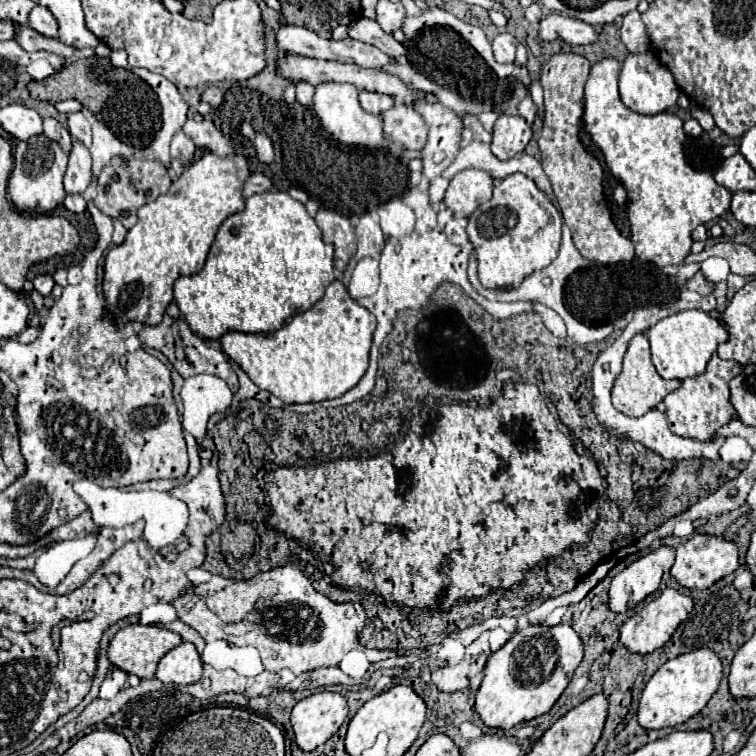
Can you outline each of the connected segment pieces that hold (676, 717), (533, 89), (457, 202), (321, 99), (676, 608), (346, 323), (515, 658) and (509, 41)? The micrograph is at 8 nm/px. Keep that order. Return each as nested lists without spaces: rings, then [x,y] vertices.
[[[698,648],[668,660],[664,666],[656,670],[656,674],[646,682],[642,690],[638,706],[640,726],[658,730],[686,722],[706,706],[706,702],[718,690],[720,678],[722,678],[722,664],[720,658],[710,648]]]
[[[533,80],[529,88],[529,94],[538,106],[538,116],[544,118],[544,92],[539,80]]]
[[[468,168],[458,172],[444,194],[446,206],[456,218],[468,218],[480,204],[492,198],[494,178],[478,168]]]
[[[324,82],[318,84],[314,90],[314,104],[312,104],[320,124],[326,132],[330,132],[338,142],[348,146],[362,146],[362,148],[382,148],[386,146],[386,138],[382,134],[380,118],[362,110],[358,102],[358,90],[352,84],[338,84],[338,82]]]
[[[664,588],[660,592],[658,598],[654,598],[650,604],[646,604],[640,612],[636,612],[634,616],[630,616],[624,626],[620,628],[620,642],[630,650],[630,652],[638,652],[638,654],[648,654],[654,652],[658,648],[662,648],[672,634],[676,632],[676,628],[688,618],[688,614],[692,612],[694,602],[692,598],[680,594],[674,588]]]
[[[334,280],[324,296],[306,312],[296,314],[284,328],[268,334],[244,334],[244,332],[226,332],[220,338],[224,354],[234,360],[250,380],[280,398],[284,404],[304,404],[304,402],[320,402],[328,398],[338,398],[348,392],[358,380],[364,376],[368,368],[368,352],[372,346],[372,332],[376,328],[376,318],[362,306],[358,306],[342,286],[342,282]]]
[[[530,624],[528,628],[516,630],[484,666],[484,680],[476,692],[476,712],[486,726],[504,730],[550,712],[566,690],[582,656],[582,640],[570,624]]]
[[[508,32],[498,34],[498,36],[492,40],[492,48],[494,48],[496,60],[498,60],[498,62],[504,62],[504,64],[514,62],[516,44],[518,44],[518,40],[516,40],[512,34],[508,34]]]

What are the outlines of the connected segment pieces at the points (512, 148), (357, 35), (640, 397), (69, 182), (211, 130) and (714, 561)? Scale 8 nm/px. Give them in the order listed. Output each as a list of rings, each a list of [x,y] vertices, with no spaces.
[[[502,114],[494,124],[494,140],[492,152],[500,160],[510,160],[518,152],[526,148],[532,138],[532,128],[526,124],[522,116]]]
[[[358,18],[348,28],[350,28],[350,38],[360,40],[364,44],[372,44],[384,54],[388,54],[390,58],[398,58],[406,54],[406,48],[400,42],[396,42],[392,34],[386,34],[376,20]]]
[[[636,334],[630,344],[628,350],[624,354],[624,364],[622,364],[622,372],[616,376],[614,386],[612,386],[612,404],[616,410],[620,410],[626,416],[642,416],[648,410],[652,410],[658,402],[664,400],[664,396],[668,392],[674,392],[680,388],[680,380],[664,380],[652,360],[650,360],[650,344],[646,334]]]
[[[74,140],[72,142],[72,152],[70,152],[70,162],[68,162],[68,168],[66,168],[66,174],[64,174],[64,188],[68,194],[82,194],[90,180],[92,180],[92,158],[90,158],[90,152],[88,148],[80,142],[80,140]]]
[[[188,118],[186,124],[182,126],[182,132],[190,136],[198,148],[212,150],[218,156],[228,156],[234,152],[230,138],[226,138],[210,118],[204,118],[204,120]]]
[[[694,534],[688,542],[680,544],[676,548],[676,562],[670,570],[672,578],[690,588],[690,590],[704,590],[712,586],[716,580],[732,574],[738,568],[738,548],[734,542],[724,540],[722,536],[710,536],[710,534]]]

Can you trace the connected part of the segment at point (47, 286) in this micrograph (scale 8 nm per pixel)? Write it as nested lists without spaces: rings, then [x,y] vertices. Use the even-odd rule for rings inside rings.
[[[40,274],[40,276],[36,276],[36,278],[32,280],[32,284],[34,284],[34,288],[36,288],[42,296],[48,296],[48,294],[52,292],[52,288],[54,288],[54,280],[52,280],[50,274]]]

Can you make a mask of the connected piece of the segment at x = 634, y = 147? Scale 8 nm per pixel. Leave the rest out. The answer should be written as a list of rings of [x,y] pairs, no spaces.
[[[604,58],[596,62],[590,70],[584,94],[584,128],[590,134],[592,142],[602,150],[606,164],[614,178],[618,178],[628,190],[628,220],[630,220],[630,238],[636,248],[636,256],[644,262],[652,262],[656,266],[678,266],[690,254],[686,250],[684,238],[692,238],[692,230],[698,224],[710,222],[714,218],[724,216],[730,210],[730,190],[720,188],[716,184],[712,172],[694,170],[684,154],[684,122],[672,112],[660,112],[654,116],[638,114],[626,108],[618,96],[618,70],[620,64],[614,58]]]

